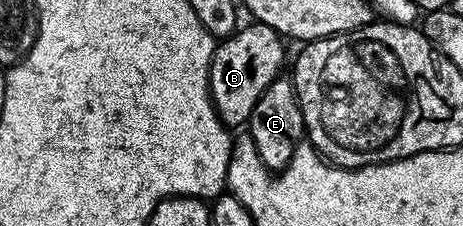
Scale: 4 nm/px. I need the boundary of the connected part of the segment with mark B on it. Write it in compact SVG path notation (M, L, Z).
M260 23L238 28L236 33L224 38L214 48L209 64L209 94L215 111L226 127L244 126L248 122L259 95L276 77L282 76L281 64L285 61L285 45L282 34Z

